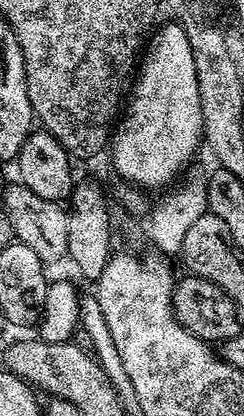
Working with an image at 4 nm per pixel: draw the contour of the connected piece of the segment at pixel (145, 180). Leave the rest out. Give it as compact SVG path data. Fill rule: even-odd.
M177 22L170 23L150 37L138 61L137 75L130 85L125 111L118 123L114 125L113 135L109 141L111 164L115 167L116 174L120 176L120 181L140 190L148 190L147 188L163 190L174 185L184 175L183 167L194 158L195 151L204 143L203 103L199 93L197 62L193 58L193 46L183 27Z

